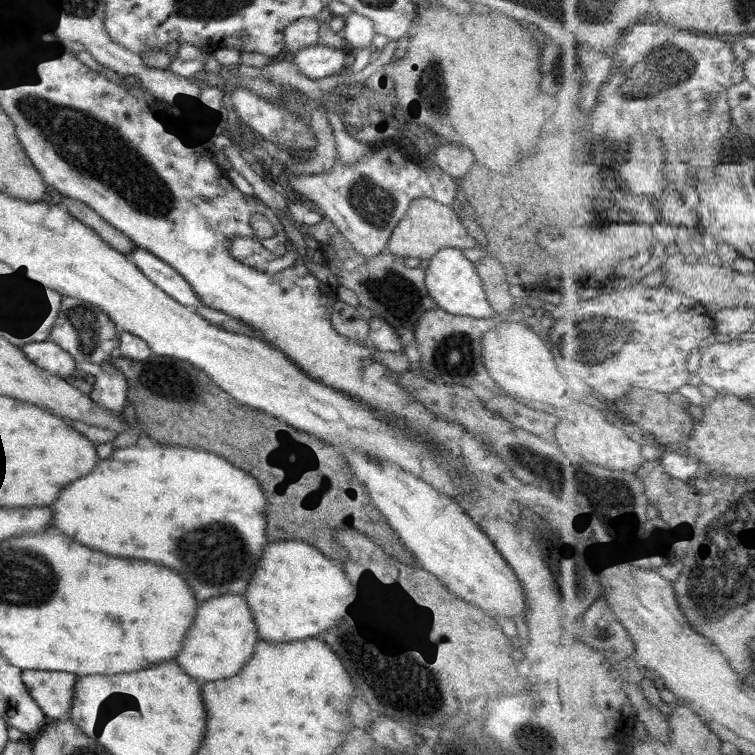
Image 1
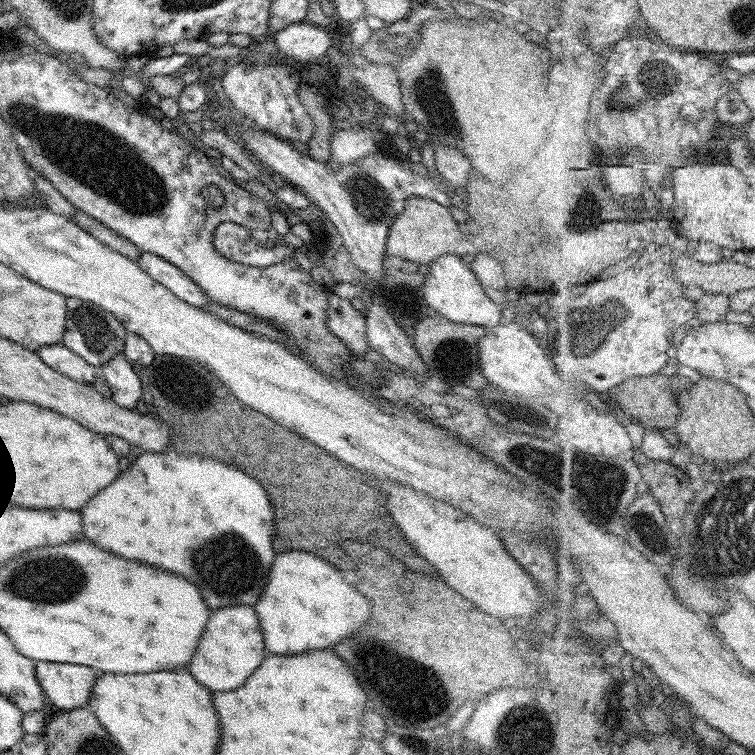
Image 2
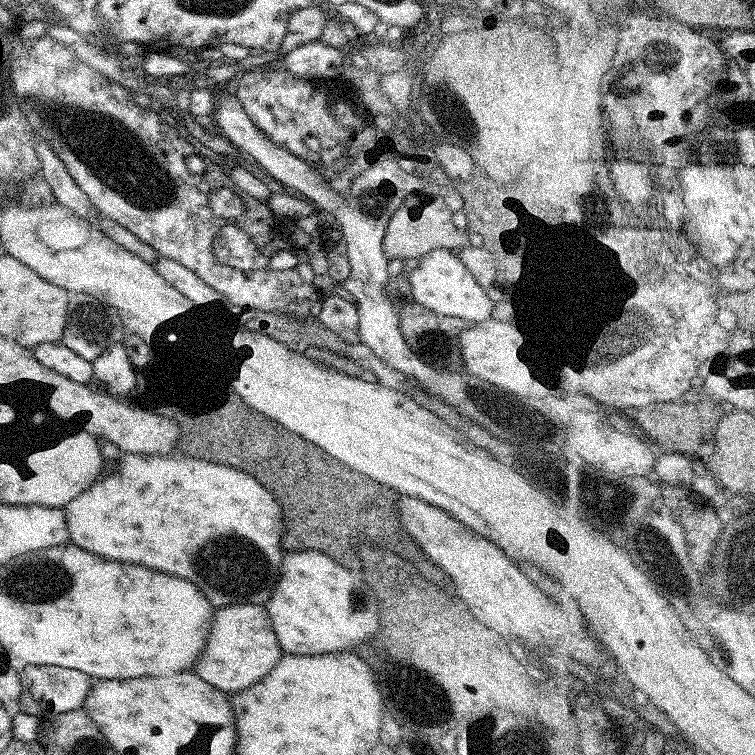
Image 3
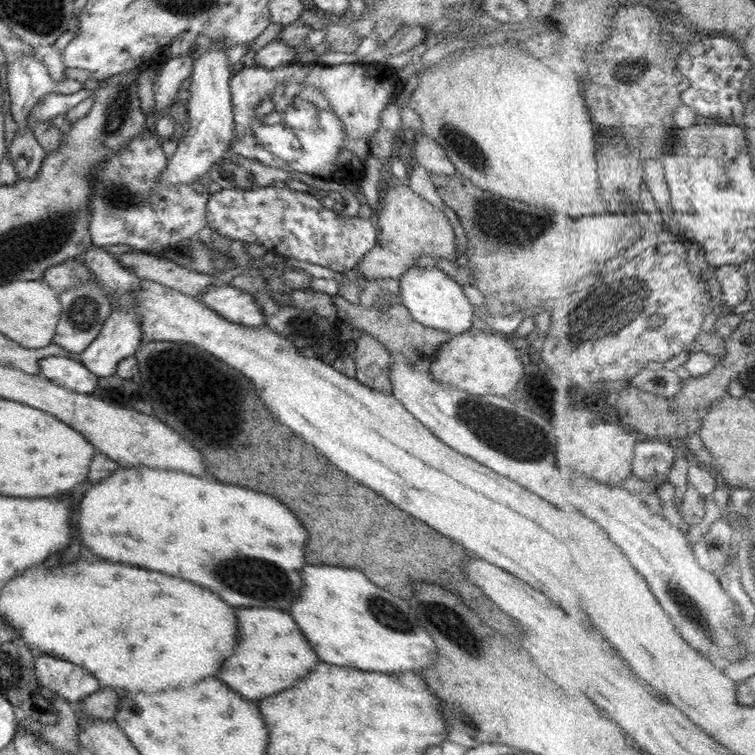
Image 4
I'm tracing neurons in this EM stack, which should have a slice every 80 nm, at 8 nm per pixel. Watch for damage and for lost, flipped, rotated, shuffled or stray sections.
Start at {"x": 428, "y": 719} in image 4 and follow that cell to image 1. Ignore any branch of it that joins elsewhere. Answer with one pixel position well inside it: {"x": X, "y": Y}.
{"x": 287, "y": 707}

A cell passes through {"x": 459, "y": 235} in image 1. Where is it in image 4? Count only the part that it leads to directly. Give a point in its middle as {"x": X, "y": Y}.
{"x": 407, "y": 224}

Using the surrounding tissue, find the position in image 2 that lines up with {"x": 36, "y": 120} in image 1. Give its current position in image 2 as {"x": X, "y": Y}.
{"x": 32, "y": 127}

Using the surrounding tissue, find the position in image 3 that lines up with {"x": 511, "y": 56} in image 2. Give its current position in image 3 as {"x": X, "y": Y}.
{"x": 522, "y": 43}

